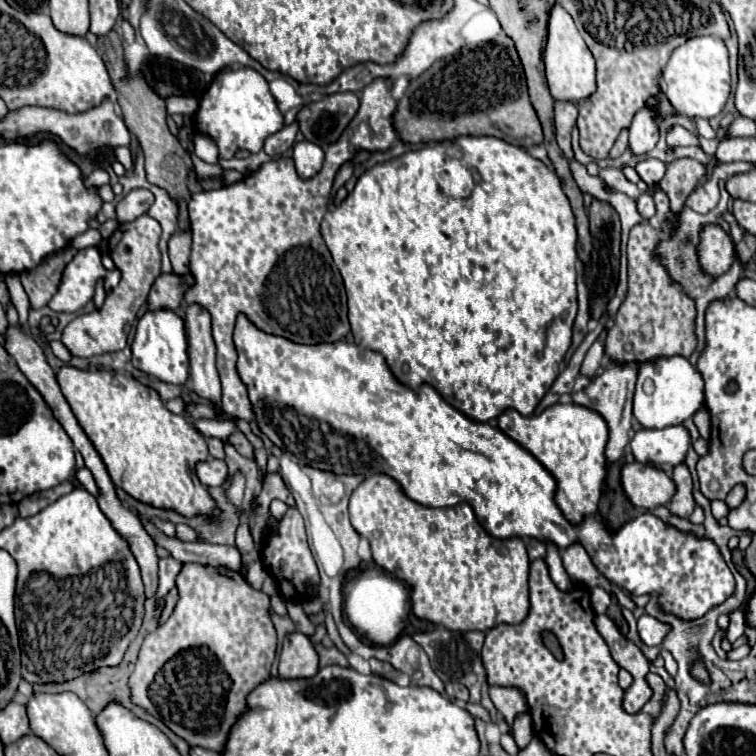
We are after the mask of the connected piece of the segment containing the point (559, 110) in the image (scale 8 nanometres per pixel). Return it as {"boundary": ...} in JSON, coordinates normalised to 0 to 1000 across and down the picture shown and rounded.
{"boundary":[[[734,136],[734,168],[737,168],[737,189],[742,194],[742,200],[747,202],[747,208],[753,213],[761,213],[758,208],[758,197],[755,197],[755,173],[761,168],[763,160],[763,142],[758,136]]]}

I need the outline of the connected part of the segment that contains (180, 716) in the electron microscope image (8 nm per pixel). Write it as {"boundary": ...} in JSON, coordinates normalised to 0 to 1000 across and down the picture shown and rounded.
{"boundary":[[[263,745],[242,747],[234,763],[237,795],[229,813],[192,843],[171,906],[176,927],[213,951],[231,972],[253,988],[269,988],[287,996],[298,993],[306,962],[327,940],[327,919],[356,896],[364,872],[366,840],[356,816],[356,790],[335,779],[327,766],[298,750]]]}

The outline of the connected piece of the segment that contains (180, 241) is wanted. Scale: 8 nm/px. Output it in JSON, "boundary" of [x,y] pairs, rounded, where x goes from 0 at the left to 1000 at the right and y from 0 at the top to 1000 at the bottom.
{"boundary":[[[234,308],[224,319],[224,343],[229,361],[245,366],[250,361],[250,335],[253,335],[253,308]]]}

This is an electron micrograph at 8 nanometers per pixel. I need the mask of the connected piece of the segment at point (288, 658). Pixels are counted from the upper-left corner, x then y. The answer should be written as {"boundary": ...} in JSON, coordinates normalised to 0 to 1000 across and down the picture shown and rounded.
{"boundary":[[[385,837],[374,848],[374,858],[369,866],[369,896],[377,898],[403,898],[414,896],[422,885],[422,869],[401,837]]]}

